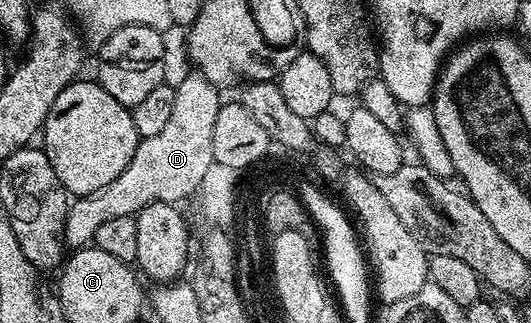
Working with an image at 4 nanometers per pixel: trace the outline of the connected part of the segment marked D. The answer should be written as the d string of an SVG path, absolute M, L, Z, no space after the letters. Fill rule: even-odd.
M199 73L187 75L175 87L175 100L173 101L173 113L169 117L162 133L157 137L140 139L129 165L117 177L117 181L109 181L105 189L97 189L97 193L80 195L67 208L67 220L65 221L65 239L68 248L78 249L86 247L92 242L97 233L97 228L105 221L113 217L134 216L145 205L154 203L182 204L189 197L192 188L198 188L205 178L213 157L213 124L217 122L217 113L221 106L220 88L203 78Z

